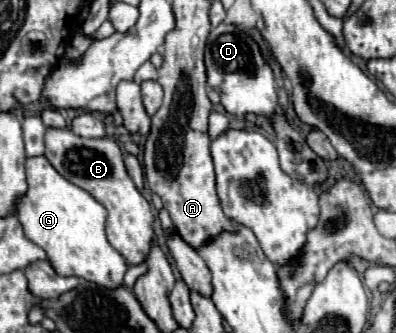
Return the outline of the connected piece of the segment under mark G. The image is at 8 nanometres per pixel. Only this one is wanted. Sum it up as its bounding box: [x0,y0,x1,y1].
[16,155,126,289]

